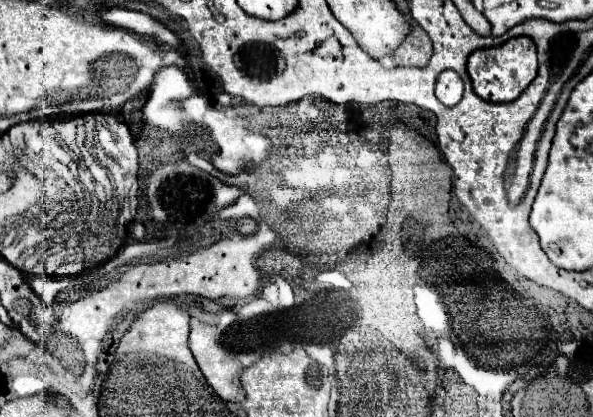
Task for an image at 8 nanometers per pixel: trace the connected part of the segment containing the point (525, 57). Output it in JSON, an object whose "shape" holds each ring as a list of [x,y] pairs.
{"shape":[[[514,37],[500,47],[478,49],[468,57],[468,75],[478,97],[492,103],[506,103],[518,99],[518,95],[534,81],[538,71],[536,45],[530,37]]]}

